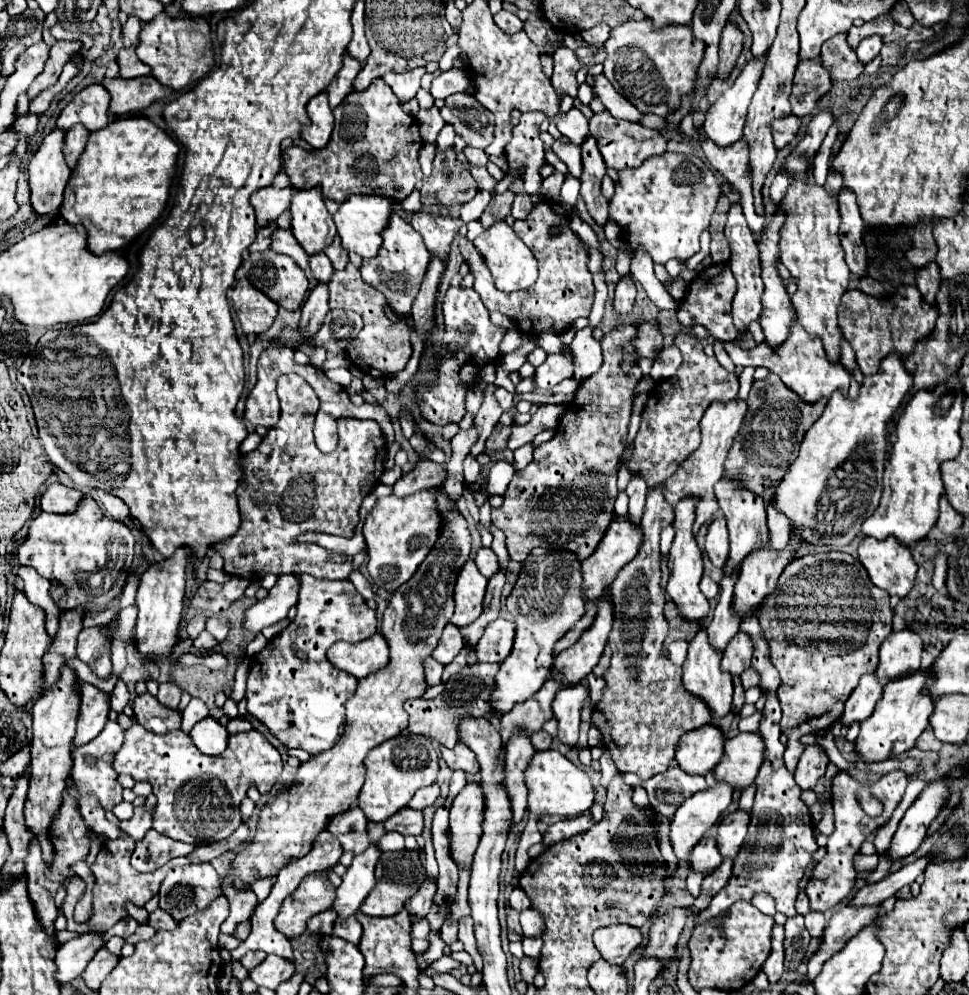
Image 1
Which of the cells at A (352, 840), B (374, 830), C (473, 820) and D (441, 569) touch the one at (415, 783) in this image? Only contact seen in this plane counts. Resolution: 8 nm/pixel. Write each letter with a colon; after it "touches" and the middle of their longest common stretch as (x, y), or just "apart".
A: touches (362, 812)
B: touches (378, 821)
C: apart
D: touches (365, 763)

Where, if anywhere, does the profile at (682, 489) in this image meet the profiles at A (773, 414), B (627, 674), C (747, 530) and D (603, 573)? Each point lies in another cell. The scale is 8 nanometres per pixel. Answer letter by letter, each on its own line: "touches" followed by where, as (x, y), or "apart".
A: touches (735, 435)
B: touches (665, 497)
C: touches (715, 493)
D: apart

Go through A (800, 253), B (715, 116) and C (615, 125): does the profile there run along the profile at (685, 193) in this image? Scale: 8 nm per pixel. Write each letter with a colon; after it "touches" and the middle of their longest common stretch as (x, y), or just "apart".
A: apart
B: apart
C: touches (643, 161)

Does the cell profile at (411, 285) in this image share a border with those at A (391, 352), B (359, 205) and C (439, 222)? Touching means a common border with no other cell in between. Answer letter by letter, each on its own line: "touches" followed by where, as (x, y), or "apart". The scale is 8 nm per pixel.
A: touches (374, 287)
B: touches (381, 237)
C: touches (419, 234)

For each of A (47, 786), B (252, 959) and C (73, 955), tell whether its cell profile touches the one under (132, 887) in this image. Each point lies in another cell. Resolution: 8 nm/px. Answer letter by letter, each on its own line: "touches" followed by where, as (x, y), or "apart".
A: apart
B: apart
C: touches (93, 928)

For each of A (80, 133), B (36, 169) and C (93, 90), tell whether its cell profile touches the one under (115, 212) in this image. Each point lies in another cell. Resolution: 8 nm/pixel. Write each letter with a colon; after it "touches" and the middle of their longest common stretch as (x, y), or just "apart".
A: touches (82, 152)
B: touches (63, 192)
C: touches (100, 128)

